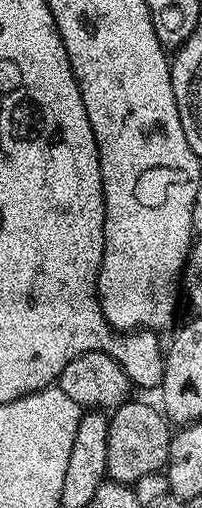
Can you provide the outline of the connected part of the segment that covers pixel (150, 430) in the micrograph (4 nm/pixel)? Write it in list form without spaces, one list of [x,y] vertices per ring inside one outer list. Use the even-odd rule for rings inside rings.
[[[127,399],[109,414],[109,419],[106,460],[106,475],[109,480],[133,486],[135,481],[144,479],[144,475],[165,470],[170,460],[172,429],[161,408],[154,406],[153,409],[146,401]]]

